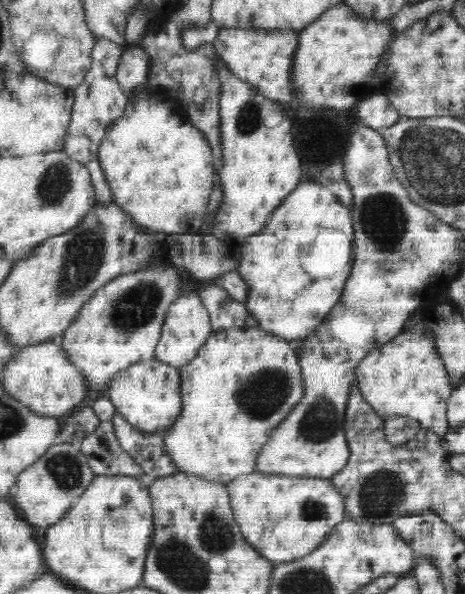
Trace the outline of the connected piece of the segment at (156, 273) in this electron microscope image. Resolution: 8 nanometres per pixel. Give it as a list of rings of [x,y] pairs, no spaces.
[[[172,263],[166,265],[168,265],[166,269],[152,268],[128,272],[106,283],[82,306],[74,322],[70,323],[59,337],[70,362],[82,370],[88,389],[105,389],[118,372],[128,368],[129,365],[155,357],[155,349],[161,337],[168,309],[173,301],[183,294],[180,290],[180,269],[176,267],[174,269]]]

